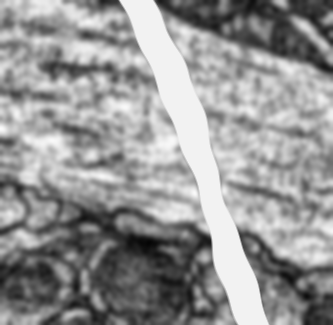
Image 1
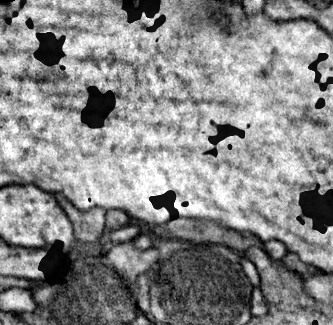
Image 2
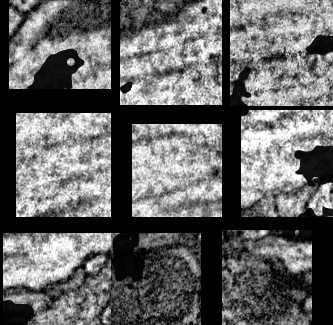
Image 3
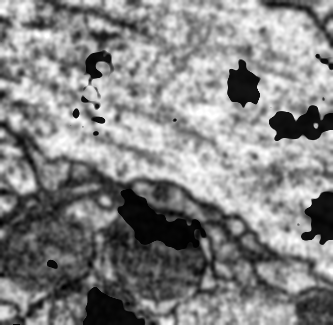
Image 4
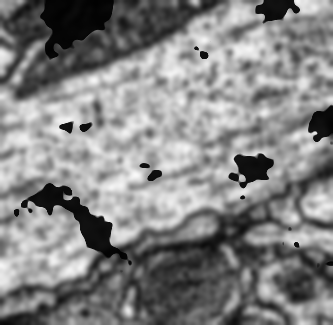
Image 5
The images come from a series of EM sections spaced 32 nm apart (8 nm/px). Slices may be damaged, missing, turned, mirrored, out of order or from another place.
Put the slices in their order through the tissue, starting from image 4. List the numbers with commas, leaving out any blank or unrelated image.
4, 2, 3, 1, 5

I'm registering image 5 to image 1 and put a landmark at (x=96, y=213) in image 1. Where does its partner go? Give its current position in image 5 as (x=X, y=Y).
(x=232, y=215)

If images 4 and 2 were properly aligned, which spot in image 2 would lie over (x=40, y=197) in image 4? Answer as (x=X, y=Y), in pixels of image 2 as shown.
(x=80, y=249)

